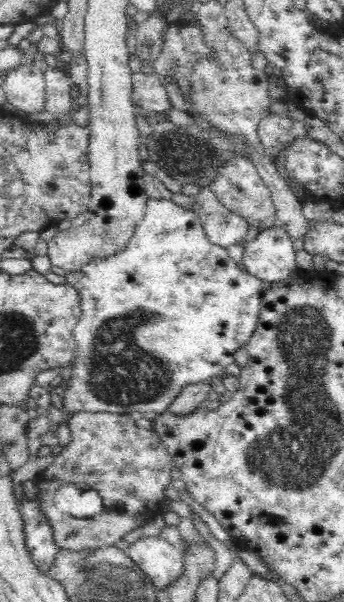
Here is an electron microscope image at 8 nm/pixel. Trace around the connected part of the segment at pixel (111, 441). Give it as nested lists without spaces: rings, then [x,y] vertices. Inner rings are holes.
[[[83,411],[75,413],[68,425],[72,440],[36,480],[41,508],[53,526],[60,548],[77,551],[115,546],[125,535],[161,513],[165,491],[172,487],[171,473],[177,464],[159,434],[154,429],[139,427],[130,414]],[[69,483],[84,483],[98,491],[103,509],[93,517],[84,518],[57,509],[55,491]]]

